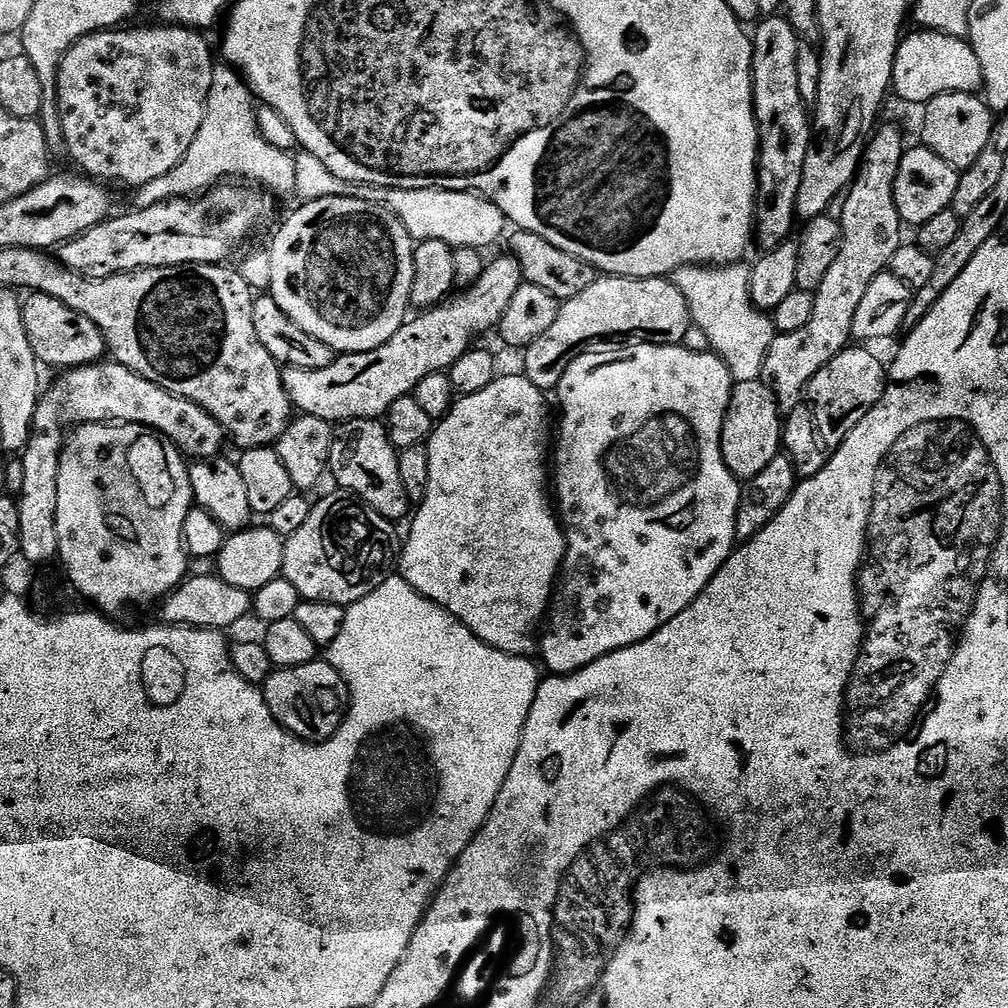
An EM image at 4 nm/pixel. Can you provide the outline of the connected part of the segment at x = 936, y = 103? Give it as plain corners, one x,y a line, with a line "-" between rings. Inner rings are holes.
968,90
943,92
928,101
923,112
924,125
920,128
919,140
923,147
934,150
942,162
957,170
969,168
978,162
978,154
982,154
986,142
990,142
994,127
994,113
979,95

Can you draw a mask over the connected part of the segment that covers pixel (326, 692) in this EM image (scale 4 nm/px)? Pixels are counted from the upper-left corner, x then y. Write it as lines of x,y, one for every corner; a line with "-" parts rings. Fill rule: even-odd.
317,658
306,665
294,666
293,668
277,667
270,674
270,678
266,678
266,682
262,685
264,701
270,710
270,714
274,714
276,721
287,732
293,732
300,740
322,744
340,729
348,713
350,684
349,681
347,684
344,678
346,678
345,673
334,670
334,666
330,666
327,659
324,658

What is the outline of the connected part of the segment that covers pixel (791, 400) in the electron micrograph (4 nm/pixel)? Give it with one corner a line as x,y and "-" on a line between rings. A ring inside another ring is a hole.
894,125
877,127
871,133
864,146
860,167
846,189
842,200
844,205
838,211
842,250
838,250
834,266
830,266
826,279
814,294
814,315
802,330
794,330
794,334
778,334
772,339
762,379
776,395
781,413
792,412
814,374
853,343
852,331
858,306
866,290
870,290
870,282
885,272
890,258
894,258
894,253
900,249
902,221
894,198
894,186
905,151
904,136

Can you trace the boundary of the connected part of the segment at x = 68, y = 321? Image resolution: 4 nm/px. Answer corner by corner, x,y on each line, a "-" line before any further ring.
41,292
25,295
22,322
26,326
26,338
30,338
30,350
34,350
41,365
67,370
87,368
105,359
106,345
98,326
94,326
86,314
78,314
78,310
70,310
70,306
58,302
58,298
50,298

